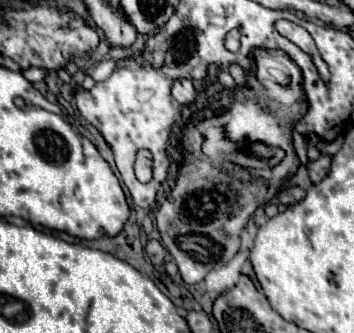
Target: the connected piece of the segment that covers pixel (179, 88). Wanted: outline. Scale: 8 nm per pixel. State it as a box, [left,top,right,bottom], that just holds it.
[173,80,199,108]

